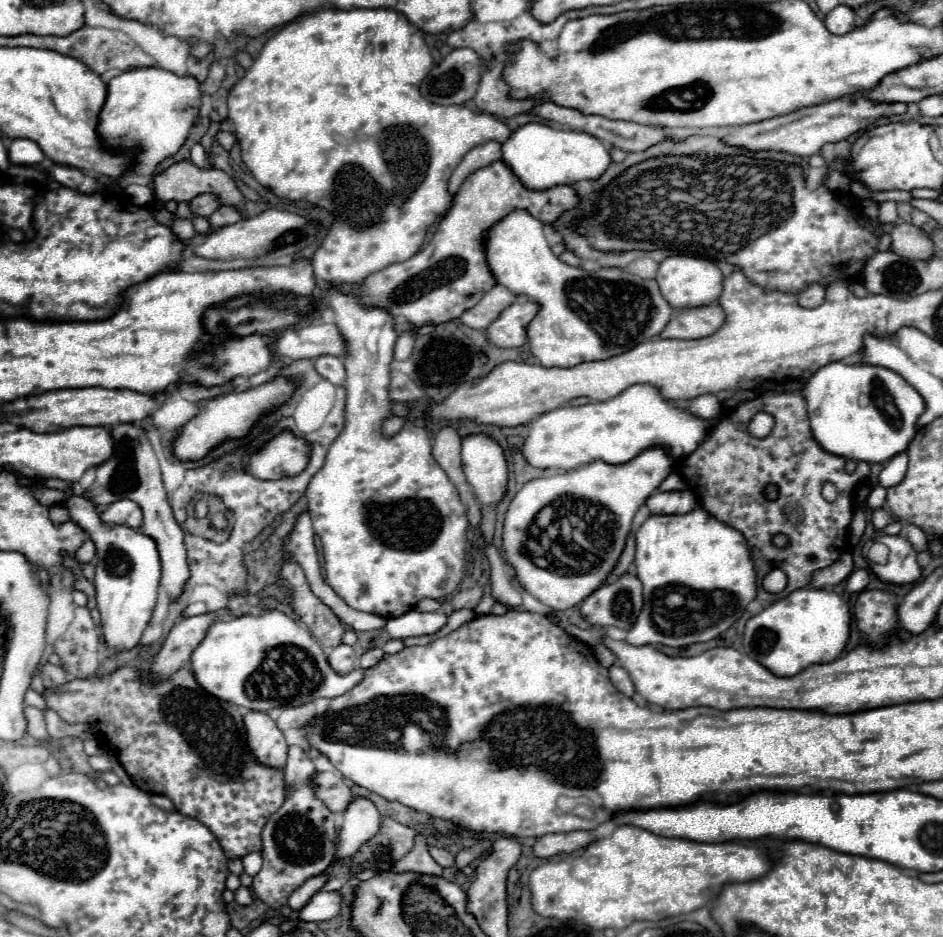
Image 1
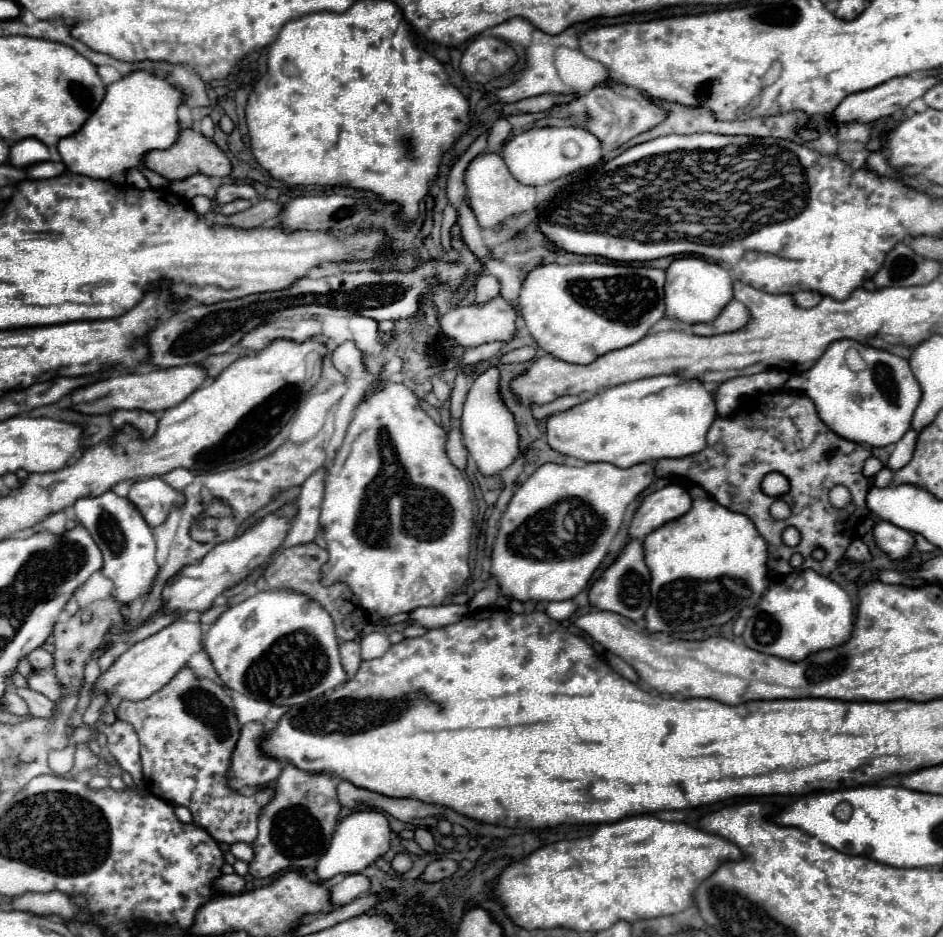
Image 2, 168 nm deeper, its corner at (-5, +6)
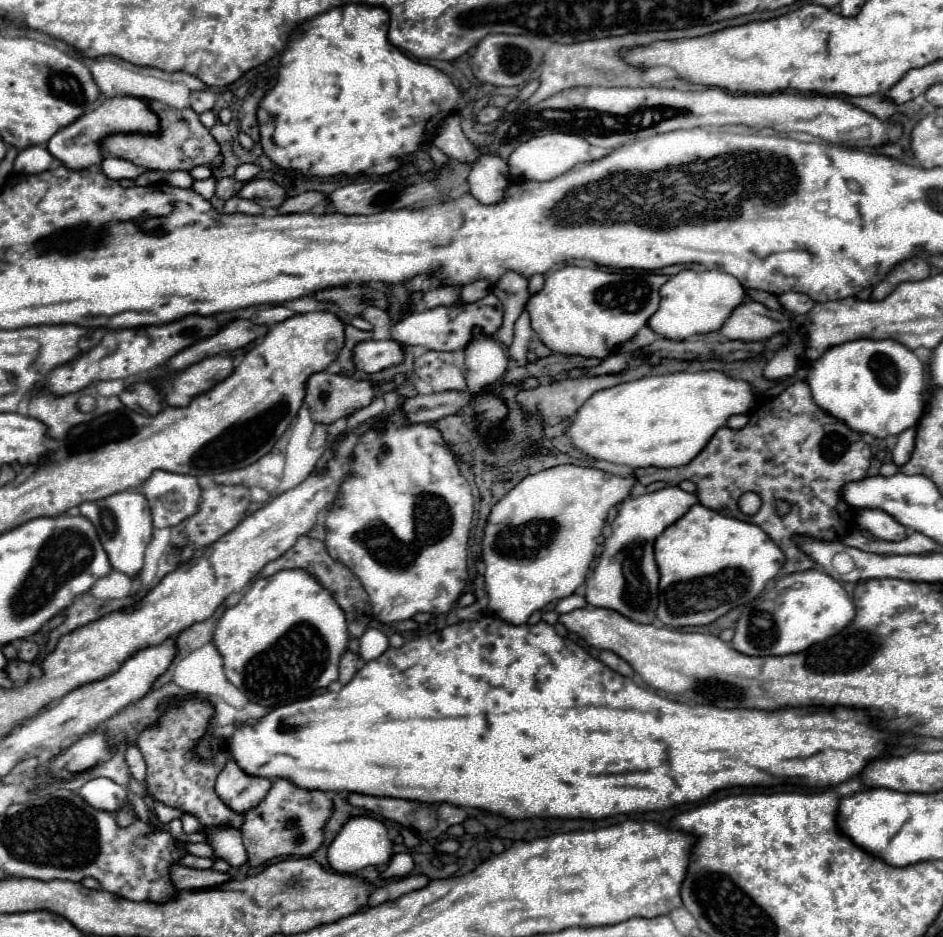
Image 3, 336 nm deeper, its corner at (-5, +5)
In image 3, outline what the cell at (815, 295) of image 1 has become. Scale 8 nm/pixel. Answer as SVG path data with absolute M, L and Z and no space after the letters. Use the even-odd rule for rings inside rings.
M785 292L785 294L781 294L777 300L779 300L779 304L781 304L787 312L791 312L791 314L795 314L795 316L807 314L807 312L813 308L813 304L815 304L807 294L799 294L799 292Z

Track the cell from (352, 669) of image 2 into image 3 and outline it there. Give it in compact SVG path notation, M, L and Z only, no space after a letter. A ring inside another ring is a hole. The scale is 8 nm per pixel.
M345 652L343 658L341 658L341 664L339 664L339 682L341 684L347 684L355 672L357 672L357 662L359 662L359 656L353 654L353 652Z

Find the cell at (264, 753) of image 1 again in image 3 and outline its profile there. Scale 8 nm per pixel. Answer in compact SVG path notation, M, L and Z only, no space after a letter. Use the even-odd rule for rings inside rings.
M233 760L227 762L215 782L217 796L237 814L245 814L249 808L255 808L267 796L269 788L269 778L249 776Z

